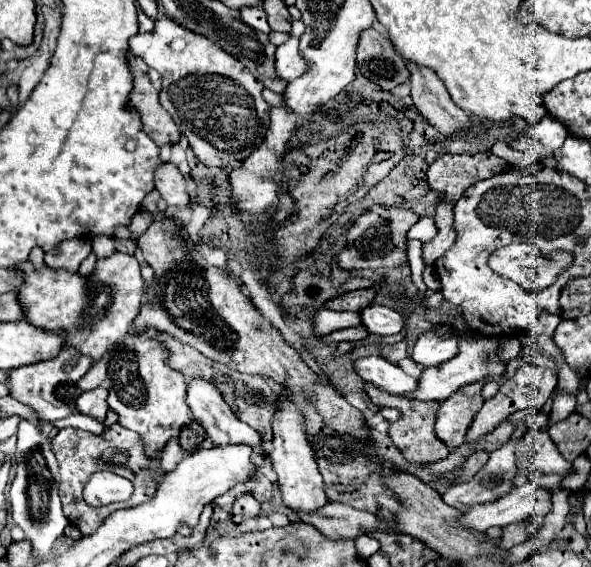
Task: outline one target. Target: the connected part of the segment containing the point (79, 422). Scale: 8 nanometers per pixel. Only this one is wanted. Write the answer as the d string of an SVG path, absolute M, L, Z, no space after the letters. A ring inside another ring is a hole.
M72 413L72 415L66 417L66 419L56 420L48 424L52 427L58 427L58 429L70 425L70 427L86 429L86 431L90 431L90 433L103 433L105 430L103 422L97 421L94 417L90 417L90 415L84 415L84 413ZM94 425L98 425L98 427L94 429Z

